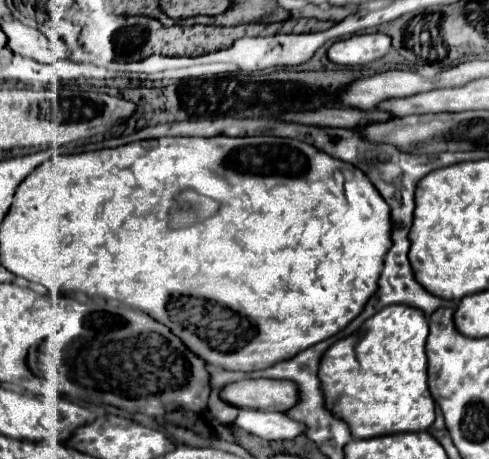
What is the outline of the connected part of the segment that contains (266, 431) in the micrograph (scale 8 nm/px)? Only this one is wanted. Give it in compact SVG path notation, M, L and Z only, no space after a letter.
M240 410L233 425L264 440L292 440L304 432L304 426L300 422L290 420L282 412L264 410Z

